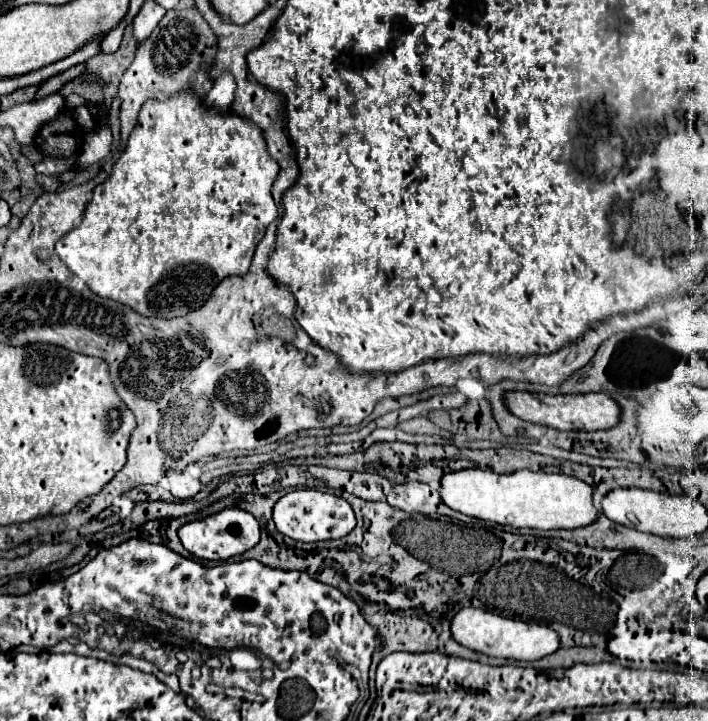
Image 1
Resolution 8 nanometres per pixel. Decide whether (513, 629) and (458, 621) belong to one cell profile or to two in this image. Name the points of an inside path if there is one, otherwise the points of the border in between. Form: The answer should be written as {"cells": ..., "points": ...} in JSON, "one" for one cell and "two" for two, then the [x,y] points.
{"cells":"one","points":[[485,626]]}

